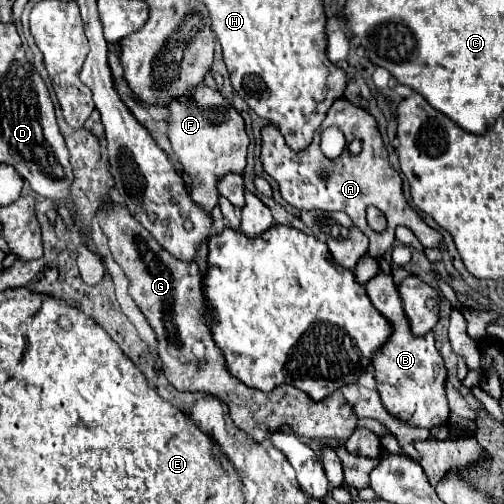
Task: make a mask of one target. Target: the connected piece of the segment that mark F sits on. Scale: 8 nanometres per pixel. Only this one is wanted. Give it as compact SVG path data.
M198 85L194 97L174 101L166 109L170 111L168 137L182 169L192 179L192 199L206 211L212 211L220 199L220 193L216 193L216 181L228 173L242 173L246 167L248 135L244 131L244 119L222 93L208 85Z

